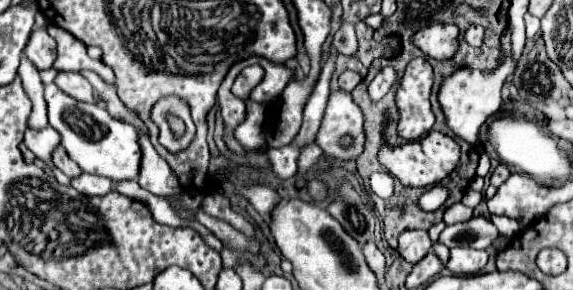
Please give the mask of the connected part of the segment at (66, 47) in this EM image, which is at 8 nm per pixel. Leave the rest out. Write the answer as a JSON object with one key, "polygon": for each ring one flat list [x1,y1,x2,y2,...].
{"polygon":[[48,27,48,33,56,39,58,43,58,59,56,59,56,69,68,69,68,71,78,71,78,69,90,69,96,71,104,81,114,83,116,77,108,65,102,61,92,61,86,55,86,45,82,41,76,41,68,31,60,27]]}

